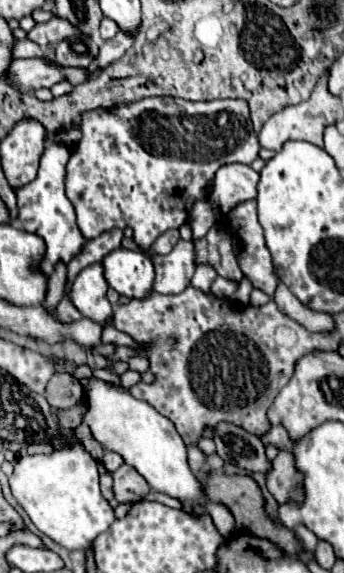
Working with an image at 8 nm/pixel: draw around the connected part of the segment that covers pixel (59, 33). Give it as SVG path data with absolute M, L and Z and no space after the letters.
M54 17L46 23L34 25L34 29L28 33L28 39L42 47L42 45L48 45L48 43L60 43L60 41L72 37L72 35L76 35L76 27L72 27L68 21Z

